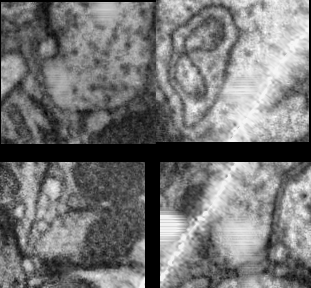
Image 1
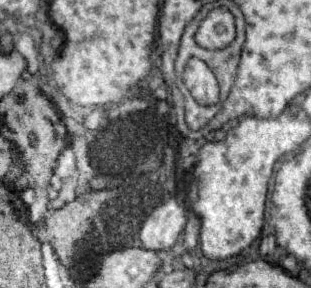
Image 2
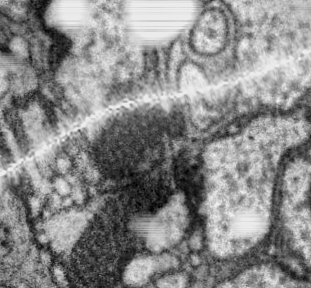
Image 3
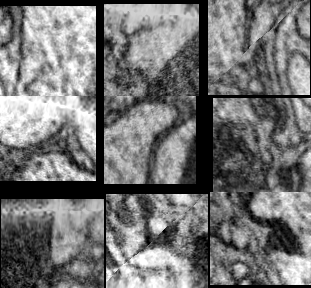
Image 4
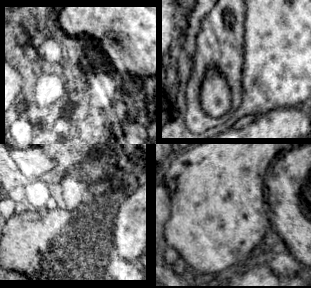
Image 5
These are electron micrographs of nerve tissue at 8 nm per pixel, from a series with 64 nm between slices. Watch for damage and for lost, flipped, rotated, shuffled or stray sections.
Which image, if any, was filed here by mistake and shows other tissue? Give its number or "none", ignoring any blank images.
none

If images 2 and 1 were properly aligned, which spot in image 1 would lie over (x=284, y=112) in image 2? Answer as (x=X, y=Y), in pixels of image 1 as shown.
(x=285, y=103)

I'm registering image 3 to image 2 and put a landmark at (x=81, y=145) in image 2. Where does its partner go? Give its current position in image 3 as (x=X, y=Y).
(x=88, y=140)

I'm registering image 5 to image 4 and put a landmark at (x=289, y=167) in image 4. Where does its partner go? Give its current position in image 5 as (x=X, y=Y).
(x=170, y=168)

